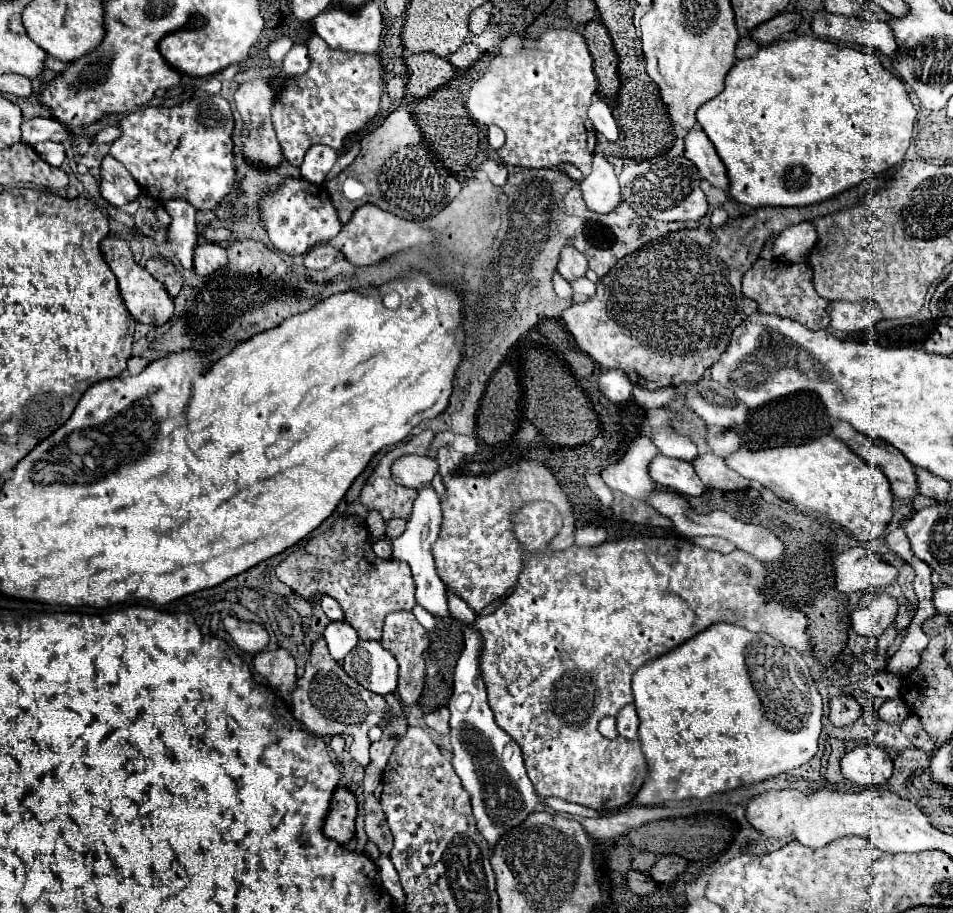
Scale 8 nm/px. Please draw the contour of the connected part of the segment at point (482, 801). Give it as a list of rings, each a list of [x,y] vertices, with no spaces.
[[[459,623],[465,631],[465,649],[457,661],[455,677],[453,677],[453,695],[449,699],[449,711],[451,711],[451,745],[453,745],[453,767],[459,775],[463,787],[471,795],[473,815],[477,819],[477,829],[487,839],[489,845],[495,845],[503,833],[525,821],[529,813],[533,813],[535,805],[545,803],[549,807],[555,807],[555,811],[565,811],[571,815],[581,817],[601,817],[603,813],[573,805],[561,799],[547,799],[541,801],[529,783],[521,747],[495,723],[493,711],[487,703],[485,683],[479,675],[479,651],[481,651],[481,635],[465,623]]]

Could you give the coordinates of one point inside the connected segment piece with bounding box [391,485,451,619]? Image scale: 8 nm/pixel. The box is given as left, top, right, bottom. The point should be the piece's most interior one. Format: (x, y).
(414, 547)

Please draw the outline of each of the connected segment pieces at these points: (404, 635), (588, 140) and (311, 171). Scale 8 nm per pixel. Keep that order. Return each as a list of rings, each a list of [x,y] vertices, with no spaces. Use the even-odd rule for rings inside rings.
[[[397,611],[387,615],[385,619],[385,627],[383,627],[383,635],[381,635],[381,645],[391,651],[399,663],[399,685],[397,685],[397,695],[401,699],[401,703],[405,705],[403,709],[413,707],[419,701],[419,695],[423,691],[423,681],[425,681],[425,659],[423,659],[423,651],[429,647],[429,639],[427,639],[427,631],[423,629],[423,625],[415,619],[415,615],[411,611]]]
[[[549,29],[547,39],[537,41],[511,35],[499,45],[499,53],[491,59],[489,65],[483,65],[483,59],[479,59],[469,69],[465,69],[465,79],[467,85],[463,89],[463,99],[467,101],[467,113],[475,119],[475,123],[497,125],[507,133],[507,141],[503,149],[499,149],[503,163],[528,169],[559,169],[559,165],[567,161],[581,169],[583,175],[589,175],[595,149],[595,129],[587,117],[587,109],[593,103],[593,93],[597,87],[593,57],[589,55],[585,39],[577,31]]]
[[[315,145],[307,151],[305,161],[301,163],[301,177],[309,183],[321,185],[331,171],[333,163],[337,159],[337,151],[333,151],[327,145]]]

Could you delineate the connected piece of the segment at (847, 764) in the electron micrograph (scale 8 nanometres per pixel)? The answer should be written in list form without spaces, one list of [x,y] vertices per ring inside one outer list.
[[[873,743],[859,745],[843,755],[841,759],[841,773],[845,779],[861,785],[861,787],[873,787],[881,785],[891,777],[893,761],[889,753]]]

